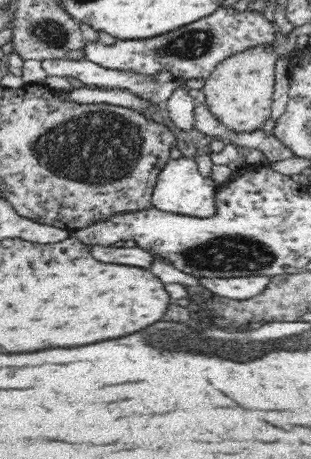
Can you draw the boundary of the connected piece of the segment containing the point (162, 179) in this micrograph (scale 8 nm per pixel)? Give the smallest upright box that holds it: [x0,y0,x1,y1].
[153,157,218,217]

